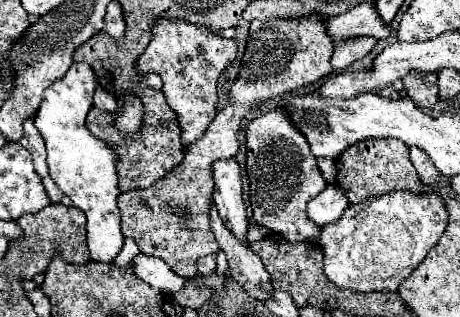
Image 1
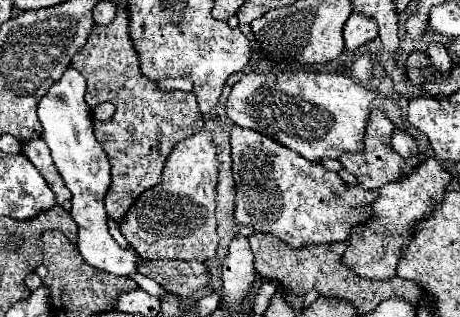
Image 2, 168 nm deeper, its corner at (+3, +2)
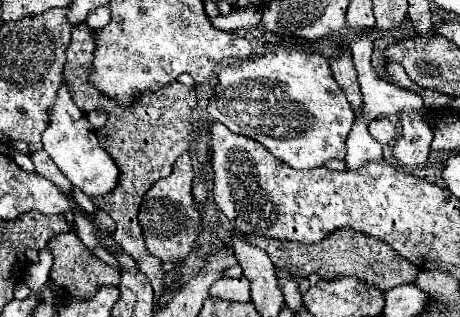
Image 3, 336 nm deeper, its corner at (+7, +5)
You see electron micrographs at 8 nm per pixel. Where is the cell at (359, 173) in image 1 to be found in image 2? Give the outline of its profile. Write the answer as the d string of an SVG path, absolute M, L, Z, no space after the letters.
M373 110L373 112L375 114L371 114L367 130L365 130L365 148L361 152L349 152L349 154L343 154L339 158L341 166L357 178L357 182L363 190L377 190L383 184L395 182L405 174L403 172L405 170L405 160L389 146L389 138L395 130L393 124L383 114L377 114L377 110Z

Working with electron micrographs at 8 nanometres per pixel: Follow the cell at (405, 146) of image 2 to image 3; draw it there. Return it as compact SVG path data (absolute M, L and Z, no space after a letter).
M377 119L377 121L369 123L369 133L381 145L391 145L395 139L395 125L389 119Z

